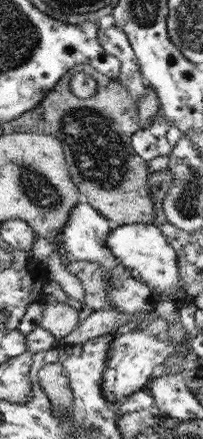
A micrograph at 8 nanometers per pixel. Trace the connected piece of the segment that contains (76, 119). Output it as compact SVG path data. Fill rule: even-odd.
M77 64L55 84L57 90L41 102L43 117L51 124L47 134L63 143L67 166L87 204L96 207L112 225L152 223L156 218L149 182L151 167L132 146L132 137L140 128L139 103L118 80L97 72L89 64ZM75 74L87 74L97 82L93 97L77 98L72 91Z

